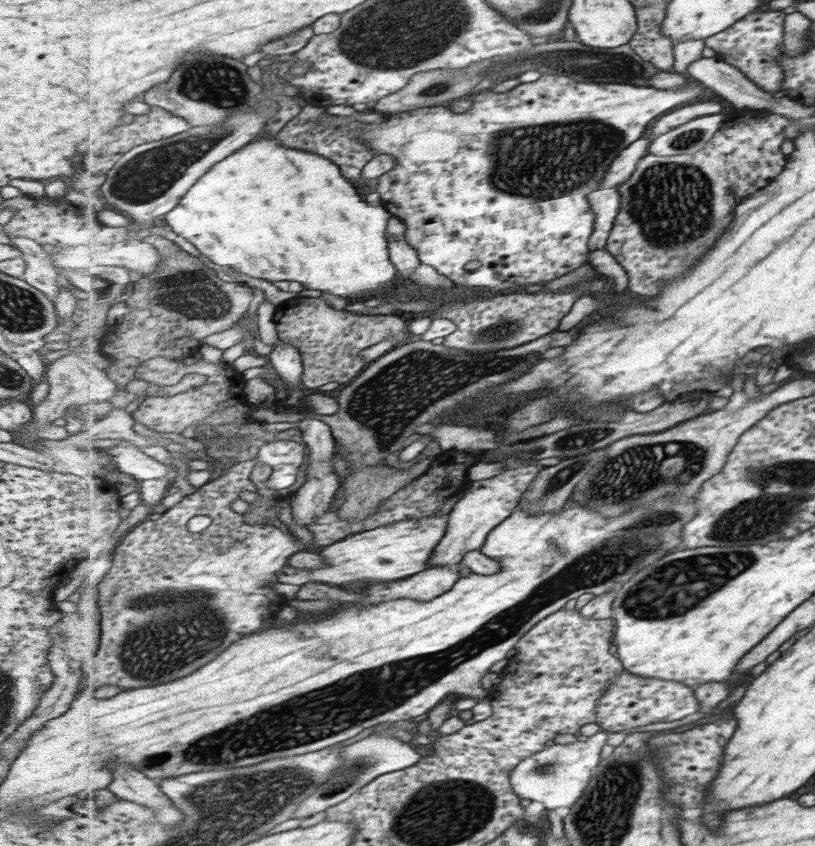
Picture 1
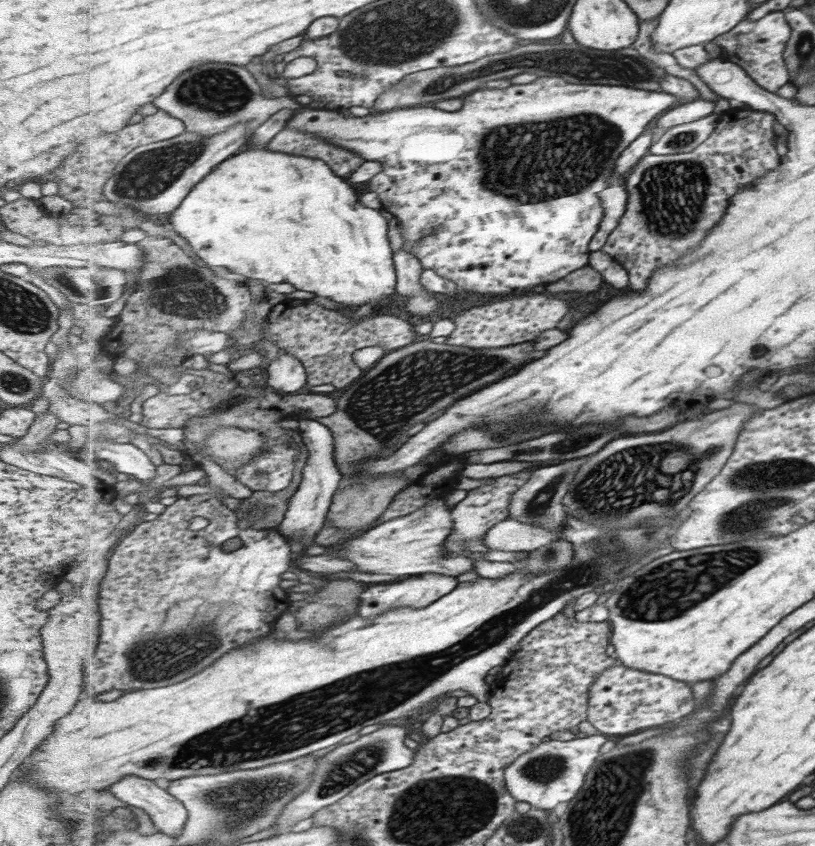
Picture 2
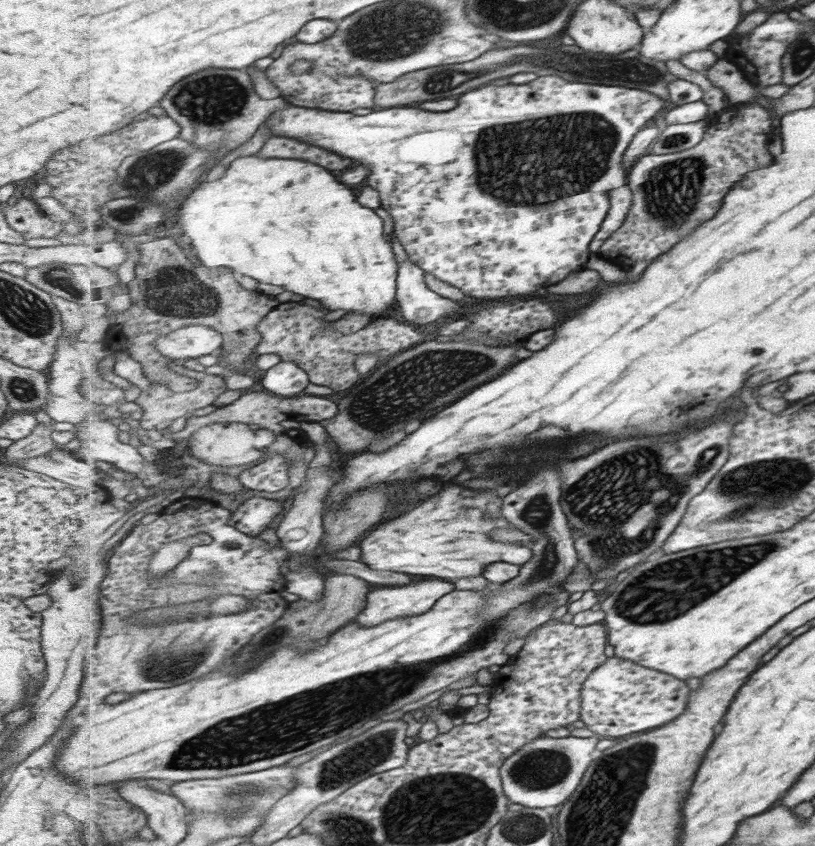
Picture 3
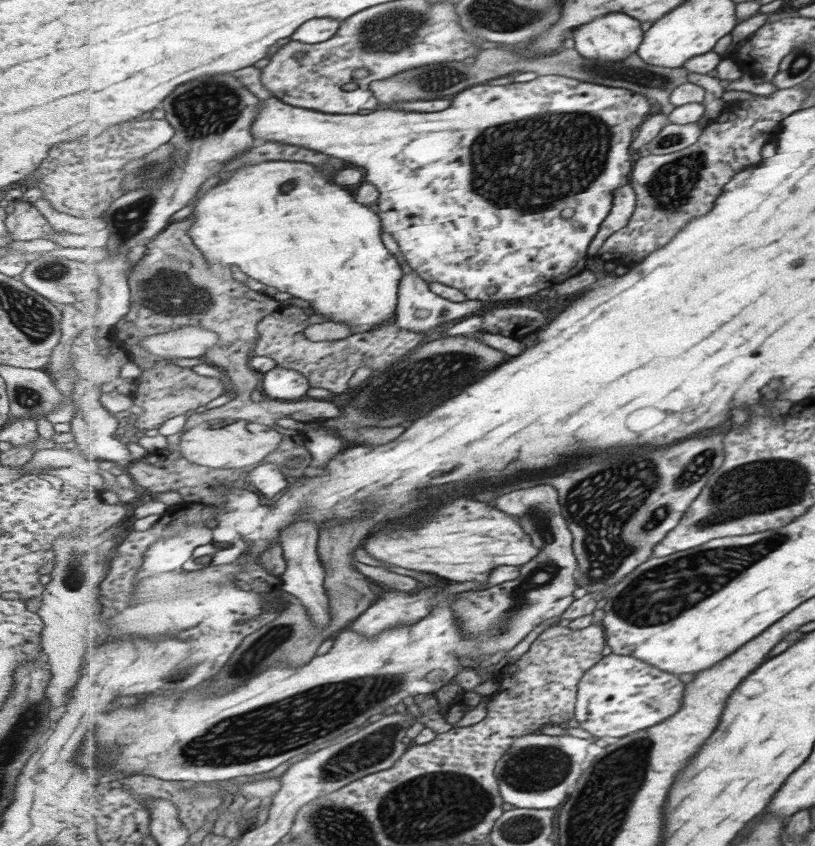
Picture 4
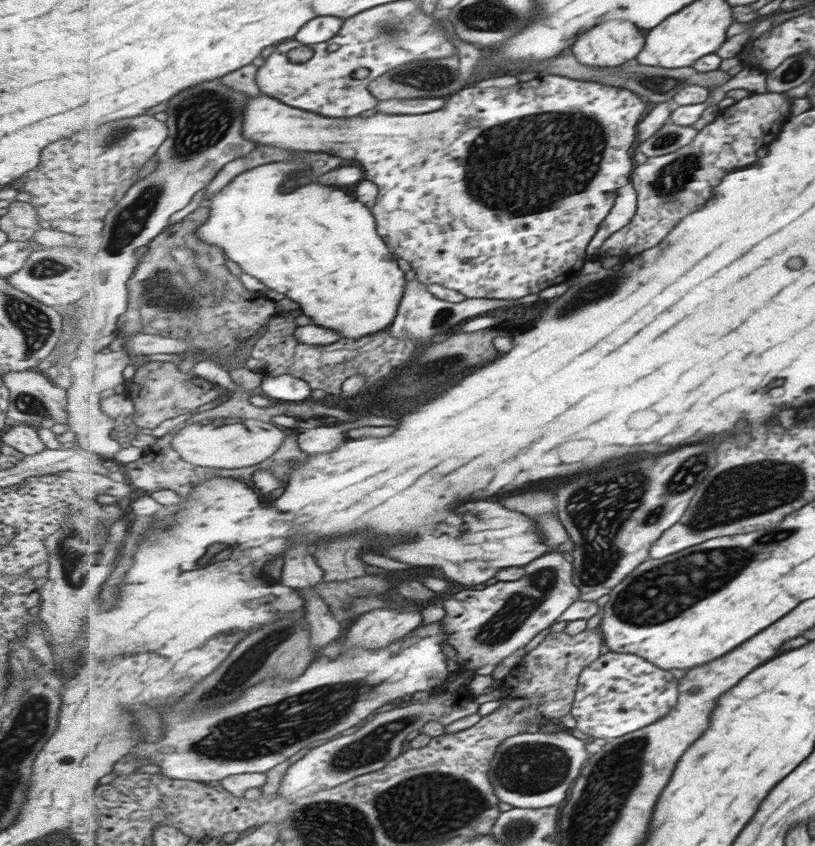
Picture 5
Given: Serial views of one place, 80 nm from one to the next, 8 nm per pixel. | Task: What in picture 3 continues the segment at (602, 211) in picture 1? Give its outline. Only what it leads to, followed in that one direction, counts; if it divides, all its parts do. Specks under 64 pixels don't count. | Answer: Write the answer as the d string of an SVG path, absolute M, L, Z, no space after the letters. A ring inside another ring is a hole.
M627 186L609 191L611 208L600 231L595 236L596 239L591 244L590 251L592 253L599 253L600 248L604 246L604 242L623 226L625 219L628 218L628 212L631 210L633 196L633 192Z

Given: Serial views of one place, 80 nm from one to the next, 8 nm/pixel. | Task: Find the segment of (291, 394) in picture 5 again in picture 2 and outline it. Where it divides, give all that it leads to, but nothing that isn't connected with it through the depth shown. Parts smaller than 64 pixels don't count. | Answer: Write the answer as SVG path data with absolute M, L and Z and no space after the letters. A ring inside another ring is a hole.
M283 350L268 363L267 386L280 394L299 392L308 385L308 373L299 357Z

